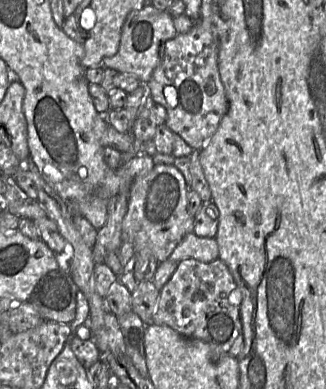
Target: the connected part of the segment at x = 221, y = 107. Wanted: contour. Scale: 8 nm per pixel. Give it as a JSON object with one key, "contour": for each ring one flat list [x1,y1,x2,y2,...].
{"contour":[[195,21,186,33,166,41,162,58,147,82,153,100,166,108,164,124,194,150,201,150,228,111,225,88,218,69,219,41,209,21]]}

